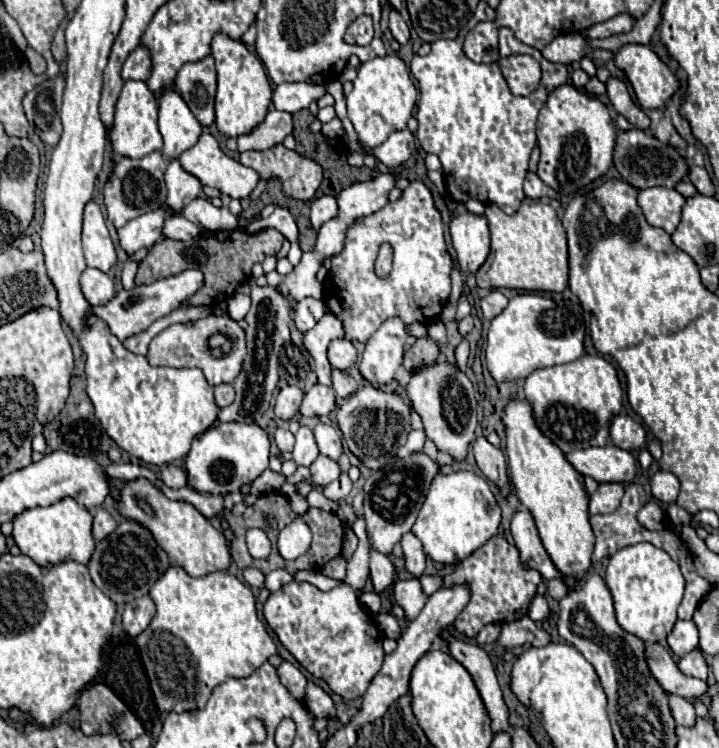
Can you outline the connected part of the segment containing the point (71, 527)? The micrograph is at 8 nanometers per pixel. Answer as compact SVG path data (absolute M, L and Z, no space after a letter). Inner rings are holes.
M67 498L67 500L59 500L59 504L53 504L49 508L31 508L27 512L19 514L13 520L13 538L19 546L19 550L43 568L61 564L65 560L75 560L79 564L87 564L95 550L91 520L93 520L93 516L89 510L79 508L79 504L75 504L75 500Z

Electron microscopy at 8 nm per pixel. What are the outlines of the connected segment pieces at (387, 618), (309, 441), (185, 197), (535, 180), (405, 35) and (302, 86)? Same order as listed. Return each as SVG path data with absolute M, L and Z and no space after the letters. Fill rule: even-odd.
M377 614L377 624L379 624L379 630L381 630L381 634L385 636L385 638L399 638L399 634L401 634L401 628L399 628L399 624L397 624L397 620L395 620L395 616L391 616L391 614Z
M301 426L295 434L295 448L293 448L293 460L301 466L311 466L315 458L319 456L319 448L313 436L313 430L307 426Z
M171 160L165 172L165 182L167 182L167 204L179 212L185 204L195 200L201 192L201 182L197 176L191 176L189 172L183 170L183 166L177 160Z
M527 174L525 180L525 196L527 198L543 198L549 192L549 186L537 176L537 174Z
M394 8L391 9L389 14L389 29L399 44L407 44L409 41L409 28L400 12Z
M285 82L273 90L273 104L283 112L297 112L307 108L313 100L319 100L325 94L325 88L319 84L307 82Z

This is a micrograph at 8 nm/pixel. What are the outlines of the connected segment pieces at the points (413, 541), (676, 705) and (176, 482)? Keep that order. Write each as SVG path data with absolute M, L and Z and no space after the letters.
M409 532L401 538L401 546L403 546L403 552L405 552L407 570L413 572L419 578L425 572L425 562L427 562L427 554L423 552L419 538L413 532Z
M671 694L669 696L669 708L671 708L671 716L675 718L677 724L681 724L681 726L693 726L695 724L695 708L685 698Z
M173 464L161 468L161 480L167 486L171 486L171 488L183 488L183 486L187 486L187 474L185 474L185 470L179 468L179 466L173 466Z

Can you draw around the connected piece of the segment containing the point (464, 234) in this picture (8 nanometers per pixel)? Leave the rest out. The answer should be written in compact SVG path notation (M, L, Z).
M451 202L449 208L457 212L457 218L451 220L451 240L457 252L459 268L465 276L477 274L489 256L487 220L483 216L465 212L463 204L457 202Z

